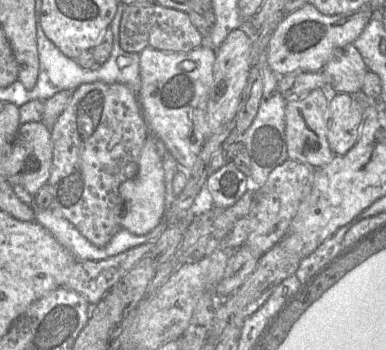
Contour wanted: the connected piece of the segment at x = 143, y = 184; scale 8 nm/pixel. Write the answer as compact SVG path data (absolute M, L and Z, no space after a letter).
M153 134L148 135L141 150L136 176L123 182L119 187L119 193L124 203L124 212L120 222L121 228L136 235L144 235L157 227L164 218L164 170Z

